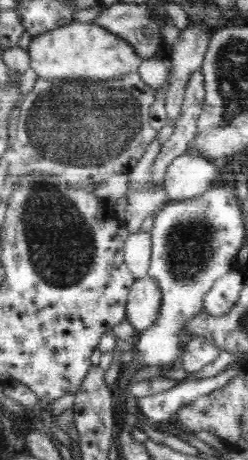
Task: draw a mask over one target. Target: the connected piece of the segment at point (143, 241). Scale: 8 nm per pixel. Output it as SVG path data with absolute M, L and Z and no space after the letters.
M139 230L129 233L125 240L123 255L127 267L139 279L147 275L151 260L151 236L150 231Z

